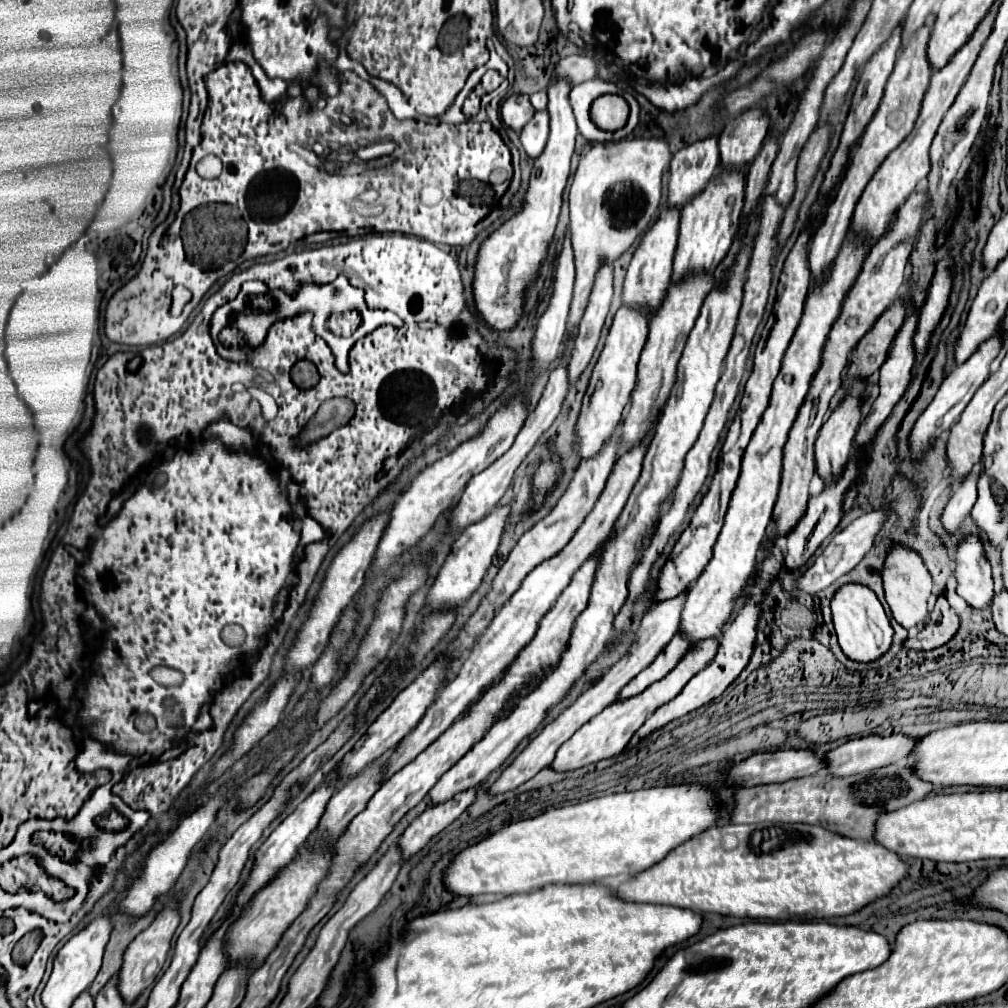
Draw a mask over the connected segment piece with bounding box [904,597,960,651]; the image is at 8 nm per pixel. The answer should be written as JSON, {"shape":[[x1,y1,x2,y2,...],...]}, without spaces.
{"shape":[[938,597,936,607,930,615,930,621,922,627,922,631,916,637,908,637,904,641,904,647,914,649,914,651,930,651,930,649,942,647,954,637,954,633,960,627,958,623,960,621,954,609,950,609,944,597]]}

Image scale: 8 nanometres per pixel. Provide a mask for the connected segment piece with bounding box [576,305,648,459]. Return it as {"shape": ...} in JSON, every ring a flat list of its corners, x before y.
{"shape":[[620,305,616,311,610,331,606,335,604,349,598,357,598,363,592,371,590,387,584,395,582,403,582,413,576,425,578,431,578,451,582,459,594,457,606,439,610,439,612,431,616,429,618,421,622,419,624,405,630,401,630,393,636,385,636,365,640,359,640,351,646,343,648,337,648,315,640,307,630,307,630,305]]}

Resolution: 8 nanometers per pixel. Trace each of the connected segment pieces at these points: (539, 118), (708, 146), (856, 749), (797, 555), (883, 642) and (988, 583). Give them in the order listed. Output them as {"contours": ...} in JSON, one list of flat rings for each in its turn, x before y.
{"contours":[[[536,111,530,123,526,123,520,133,522,147,534,159,544,151,546,139,548,139,548,111]],[[712,135,708,139,690,143,682,147,678,153,670,159,670,183,668,183,668,205,670,207,682,207,692,199,692,195,698,195,706,187,706,183,712,179,720,163,720,151,718,151,718,139]],[[892,733,888,737,870,735,828,751,824,759,832,775,858,775,908,759,916,745,918,739,904,733]],[[852,455,852,459,848,461,848,467,846,467,846,471,844,471,844,475,842,475,836,483,824,487,824,491,822,491,820,495,814,495,814,497,810,499,806,517,804,517,802,523,798,523,798,527,794,527,794,531,786,537,784,565,786,565,788,571,800,569,800,567,814,555,814,551,820,547,820,543,822,543,828,535,832,535,832,531,836,529,836,525,838,525,838,521,840,521,840,517,842,517,842,495,846,493,846,487,850,487,850,479,854,479,854,475,856,475,856,459,854,459,854,455]],[[860,583,842,585,830,601,830,611,832,611,832,621,834,621,836,635,838,635,838,643,850,659,874,661,882,653,888,651,894,631,890,627,890,619,884,607,880,605,876,593,870,587,860,585]],[[962,535,956,549,956,593,972,607,988,607,994,597,990,563,984,553,984,543,978,535]]]}

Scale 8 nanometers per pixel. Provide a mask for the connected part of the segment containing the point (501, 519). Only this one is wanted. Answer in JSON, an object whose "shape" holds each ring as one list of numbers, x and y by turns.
{"shape":[[502,505,502,507,496,507,492,513,488,513,484,519,480,519,478,523,468,525,460,533,460,537,454,541,454,547,452,547,446,563,442,565,442,569,438,573,438,579,436,579,434,587,428,593,428,605,422,611,422,617,430,609,456,607,456,605,460,605,462,601,466,601,476,591,476,587,480,585,486,569,492,563,492,557,494,557,494,553,498,549,500,535,504,531,504,525,508,523,508,519,510,519,510,505]]}

